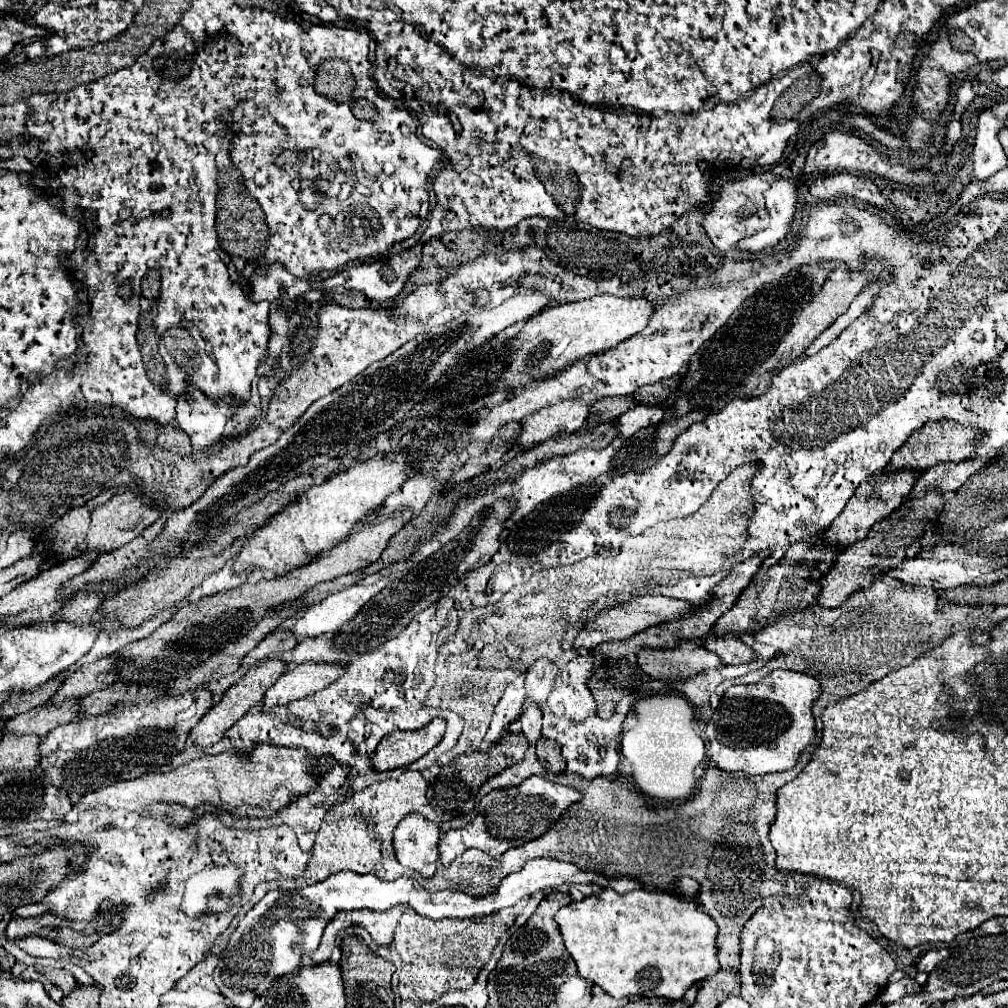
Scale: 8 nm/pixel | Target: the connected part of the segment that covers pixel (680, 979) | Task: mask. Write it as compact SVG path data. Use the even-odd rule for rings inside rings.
M681 878L675 884L675 890L633 890L619 896L615 890L607 888L561 908L555 914L555 920L569 954L577 962L579 974L605 988L613 998L645 994L669 1000L681 998L693 982L715 976L719 972L717 924L697 906L699 888L699 882L693 878Z

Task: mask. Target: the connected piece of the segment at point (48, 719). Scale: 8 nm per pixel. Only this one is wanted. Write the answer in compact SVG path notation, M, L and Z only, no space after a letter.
M65 700L61 706L45 704L9 720L3 728L3 734L37 734L39 738L45 738L53 728L75 720L75 716L77 700Z

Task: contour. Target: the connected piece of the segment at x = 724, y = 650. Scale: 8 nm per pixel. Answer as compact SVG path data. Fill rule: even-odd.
M709 634L705 644L703 644L707 650L715 652L725 664L749 664L753 660L757 660L757 652L747 646L743 640L735 638L735 636L713 636Z

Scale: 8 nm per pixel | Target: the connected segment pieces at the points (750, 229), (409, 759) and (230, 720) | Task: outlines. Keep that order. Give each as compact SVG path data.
M794 148L790 156L772 170L773 174L769 174L769 172L767 174L749 174L747 178L731 180L721 188L719 198L713 200L713 208L711 208L711 212L705 214L705 220L703 220L703 228L705 228L707 236L721 252L731 250L741 238L753 236L765 228L765 224L769 220L769 212L765 206L763 192L765 192L765 188L771 186L773 175L779 177L784 169L789 168L797 155L798 150Z
M433 718L427 726L419 730L387 734L373 754L373 766L377 770L393 770L413 764L441 742L445 726L445 718Z
M269 660L269 662L265 662L265 664L259 664L257 668L249 668L249 672L247 672L237 684L233 684L233 686L223 694L223 698L191 728L189 740L193 740L193 744L195 744L197 748L201 748L201 750L203 750L203 748L209 748L209 746L213 746L213 744L217 744L217 742L221 742L223 736L225 736L225 732L227 732L243 714L247 714L247 710L249 710L253 704L259 704L259 702L261 702L265 690L267 690L269 686L273 686L273 682L283 674L283 670L285 670L285 664L279 662L279 660Z

